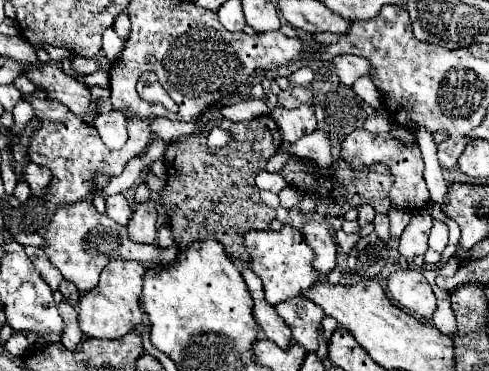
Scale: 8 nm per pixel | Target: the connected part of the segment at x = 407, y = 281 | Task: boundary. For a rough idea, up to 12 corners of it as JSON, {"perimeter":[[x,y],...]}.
{"perimeter":[[398,270],[386,282],[388,296],[428,320],[436,298],[428,280]]}

